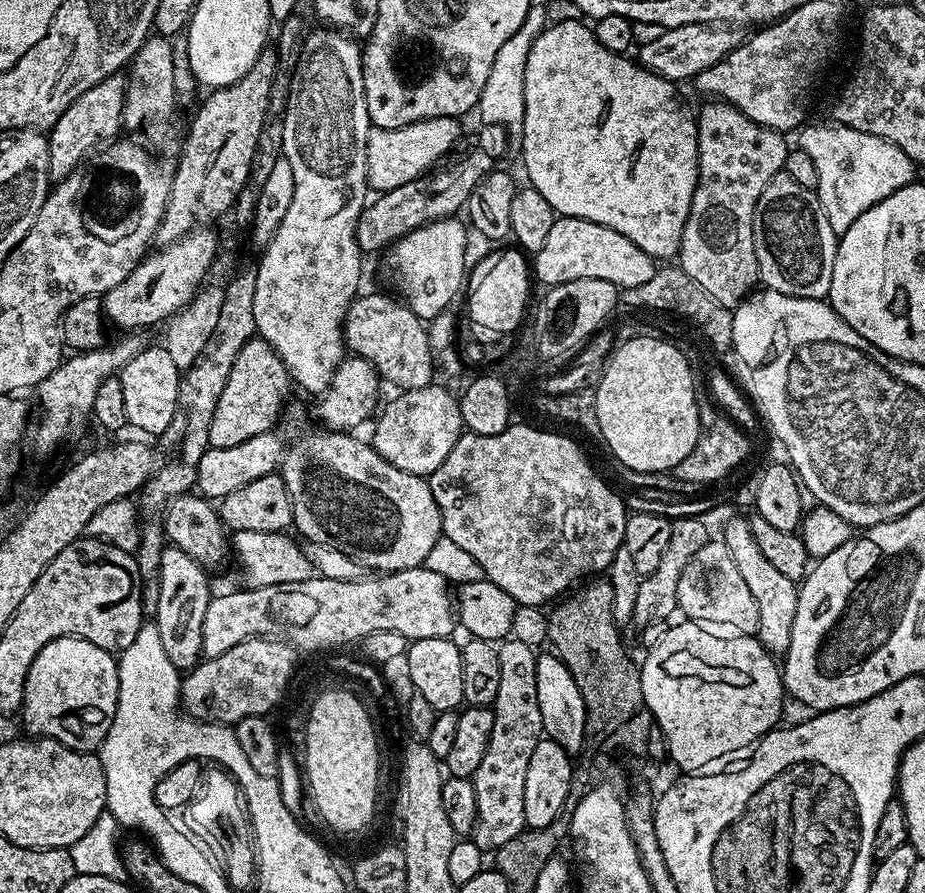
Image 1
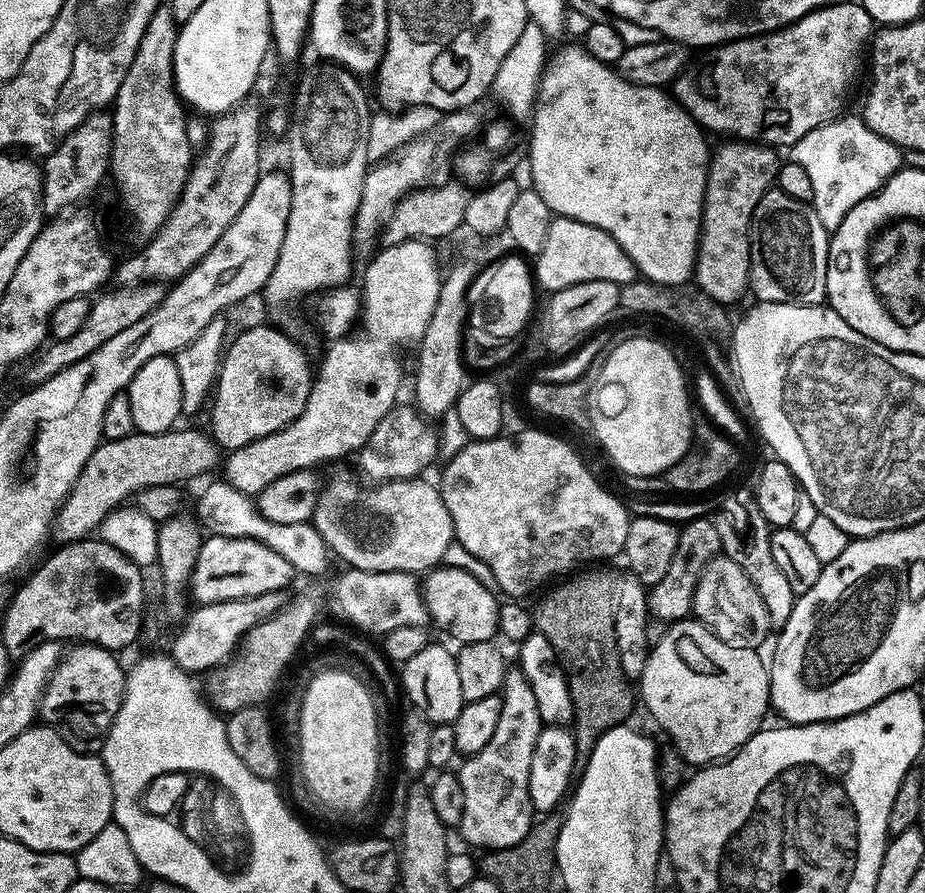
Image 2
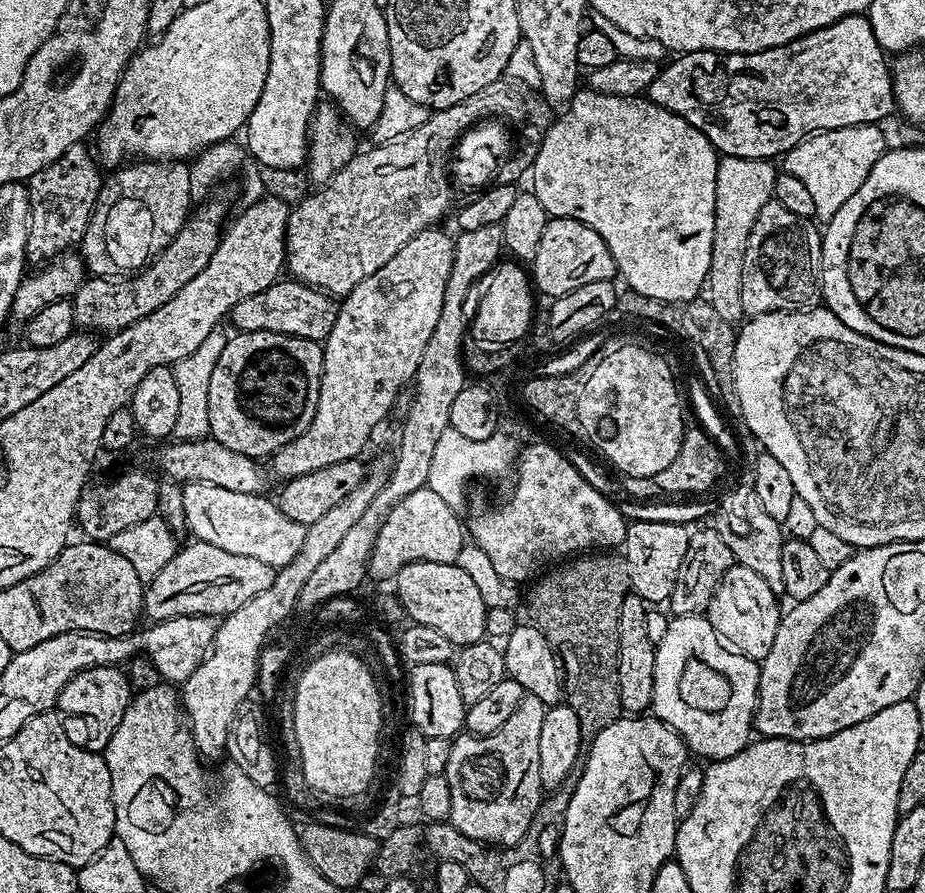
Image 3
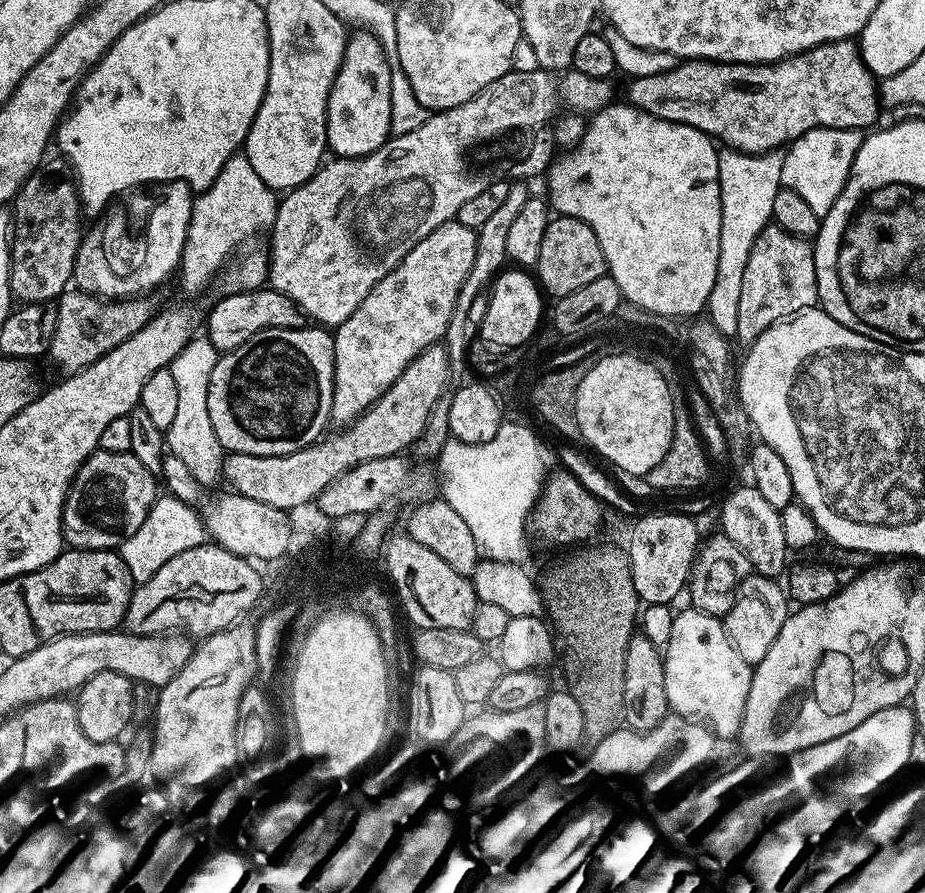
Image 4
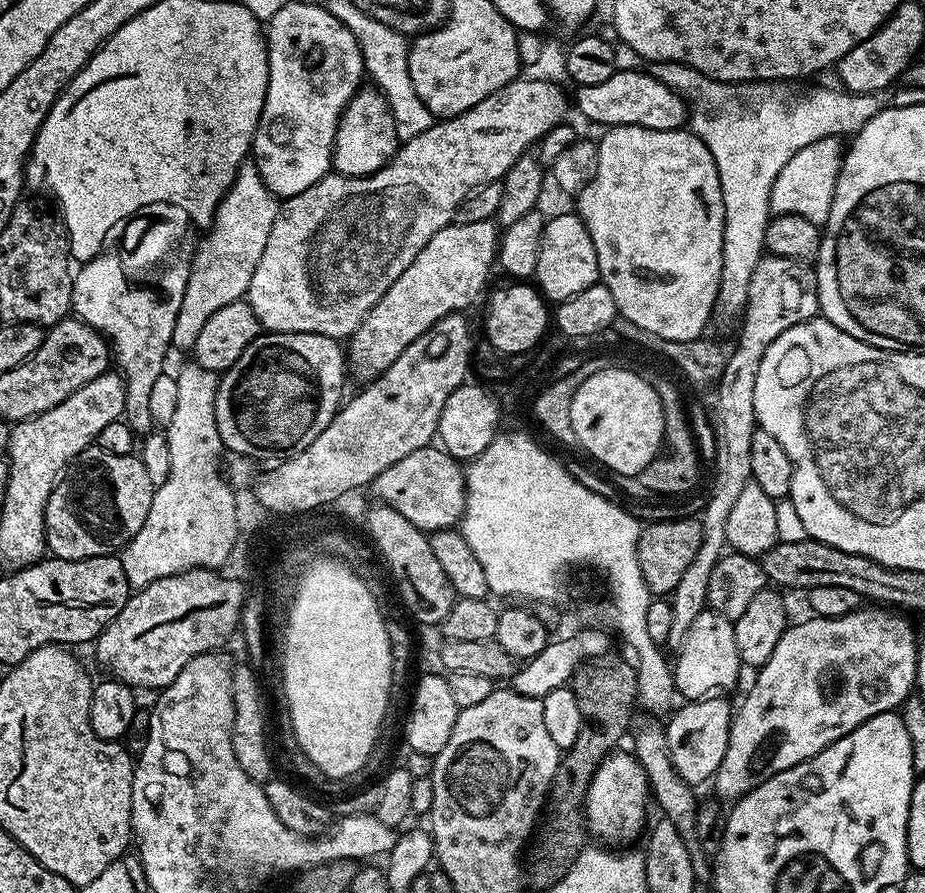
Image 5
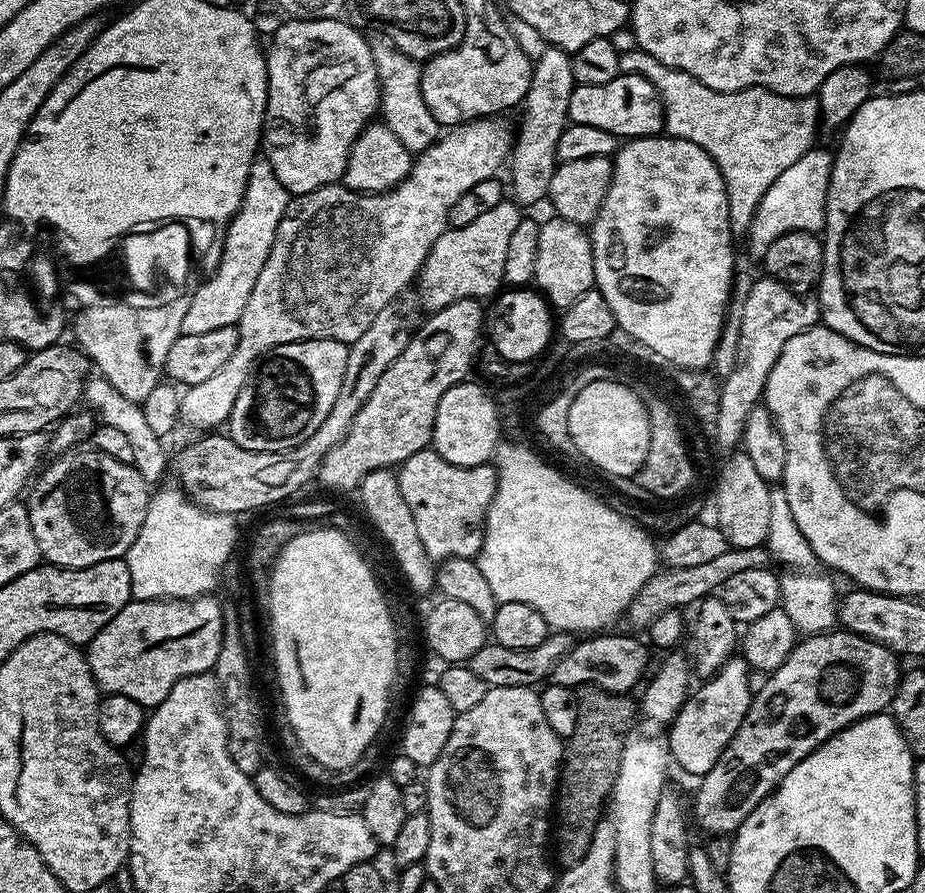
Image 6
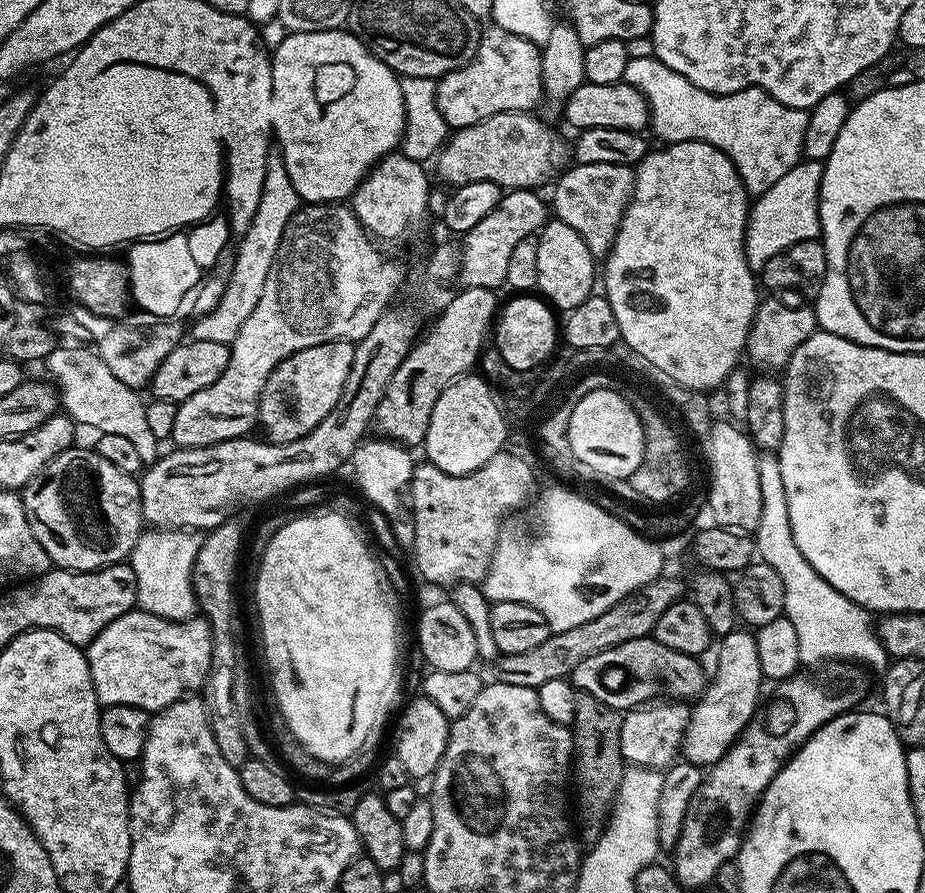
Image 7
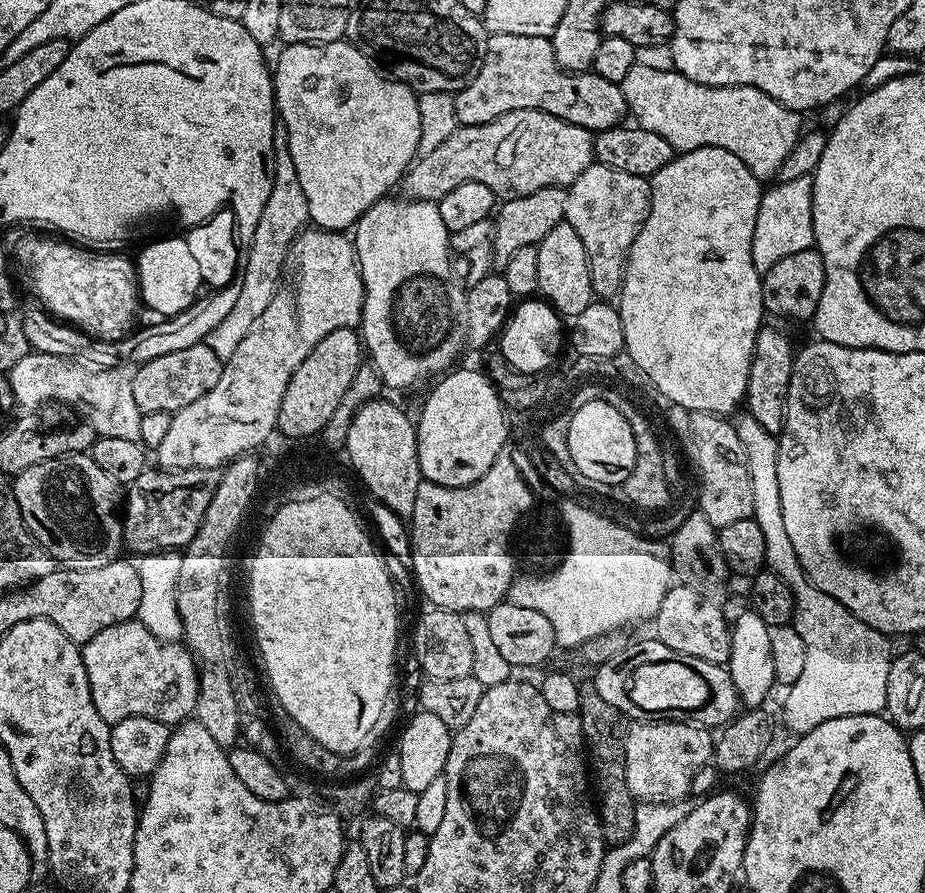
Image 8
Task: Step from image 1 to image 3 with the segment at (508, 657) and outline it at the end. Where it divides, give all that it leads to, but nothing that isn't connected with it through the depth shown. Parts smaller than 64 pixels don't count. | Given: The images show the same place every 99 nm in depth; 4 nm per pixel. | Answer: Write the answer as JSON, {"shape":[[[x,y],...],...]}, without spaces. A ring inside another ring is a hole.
{"shape":[[[526,694],[518,702],[518,710],[514,710],[492,736],[460,734],[452,740],[450,762],[446,762],[443,776],[450,782],[448,820],[462,834],[487,846],[515,845],[527,834],[542,799],[538,778],[538,738],[542,735],[545,711],[546,706],[538,698]]]}

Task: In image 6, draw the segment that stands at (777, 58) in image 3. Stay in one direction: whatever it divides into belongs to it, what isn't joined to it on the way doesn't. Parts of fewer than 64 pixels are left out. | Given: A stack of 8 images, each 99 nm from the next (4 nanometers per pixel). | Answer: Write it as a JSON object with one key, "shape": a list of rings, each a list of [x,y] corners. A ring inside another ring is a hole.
{"shape":[[[626,72],[602,82],[602,86],[577,84],[570,98],[568,118],[571,123],[582,126],[598,126],[617,138],[658,136],[665,131],[664,107],[658,90],[644,76]]]}

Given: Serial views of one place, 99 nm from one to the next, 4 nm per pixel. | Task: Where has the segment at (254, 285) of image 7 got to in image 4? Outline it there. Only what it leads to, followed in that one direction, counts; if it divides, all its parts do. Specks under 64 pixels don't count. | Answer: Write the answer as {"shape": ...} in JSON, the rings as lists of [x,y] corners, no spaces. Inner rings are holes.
{"shape":[[[234,154],[216,171],[214,182],[192,201],[189,230],[178,267],[180,284],[188,292],[200,292],[219,277],[222,269],[233,259],[239,244],[247,242],[260,231],[271,229],[276,221],[277,193],[262,178],[258,178],[250,158]]]}

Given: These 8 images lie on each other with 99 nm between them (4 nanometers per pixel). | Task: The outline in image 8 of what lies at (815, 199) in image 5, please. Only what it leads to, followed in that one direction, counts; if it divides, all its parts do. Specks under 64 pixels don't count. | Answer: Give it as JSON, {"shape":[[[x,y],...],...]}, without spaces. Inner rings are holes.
{"shape":[[[812,177],[780,180],[772,189],[769,187],[758,208],[758,222],[754,222],[752,257],[756,269],[763,274],[774,262],[789,254],[798,254],[798,250],[811,248],[815,243]]]}

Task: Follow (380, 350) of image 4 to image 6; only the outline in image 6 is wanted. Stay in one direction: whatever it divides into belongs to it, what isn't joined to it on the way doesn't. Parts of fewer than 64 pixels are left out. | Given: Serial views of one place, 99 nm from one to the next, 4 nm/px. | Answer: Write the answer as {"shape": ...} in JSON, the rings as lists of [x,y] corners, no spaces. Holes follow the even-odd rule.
{"shape":[[[505,198],[501,204],[494,206],[494,210],[470,222],[470,226],[449,228],[442,233],[438,242],[434,242],[418,277],[425,313],[437,312],[459,300],[495,297],[504,284],[506,250],[521,218],[521,205]]]}

